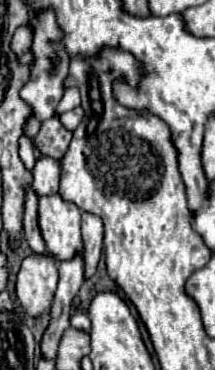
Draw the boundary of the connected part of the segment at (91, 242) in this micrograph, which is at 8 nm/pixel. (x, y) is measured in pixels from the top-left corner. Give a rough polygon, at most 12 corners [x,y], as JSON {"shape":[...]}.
{"shape":[[82,213],[86,277],[102,255],[102,219]]}

